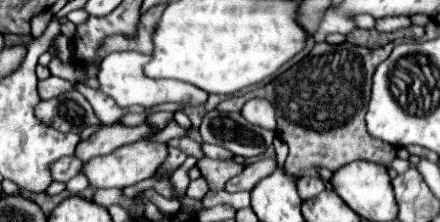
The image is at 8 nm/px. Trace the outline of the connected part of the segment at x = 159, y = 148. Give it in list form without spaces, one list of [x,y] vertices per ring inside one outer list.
[[[139,140],[139,142],[133,142],[133,144],[125,144],[125,146],[117,148],[115,152],[107,154],[107,156],[91,158],[89,162],[83,164],[81,174],[87,176],[87,180],[93,188],[125,188],[125,186],[133,186],[141,180],[153,178],[155,172],[159,170],[159,166],[163,164],[165,156],[167,156],[167,146],[165,144]]]

